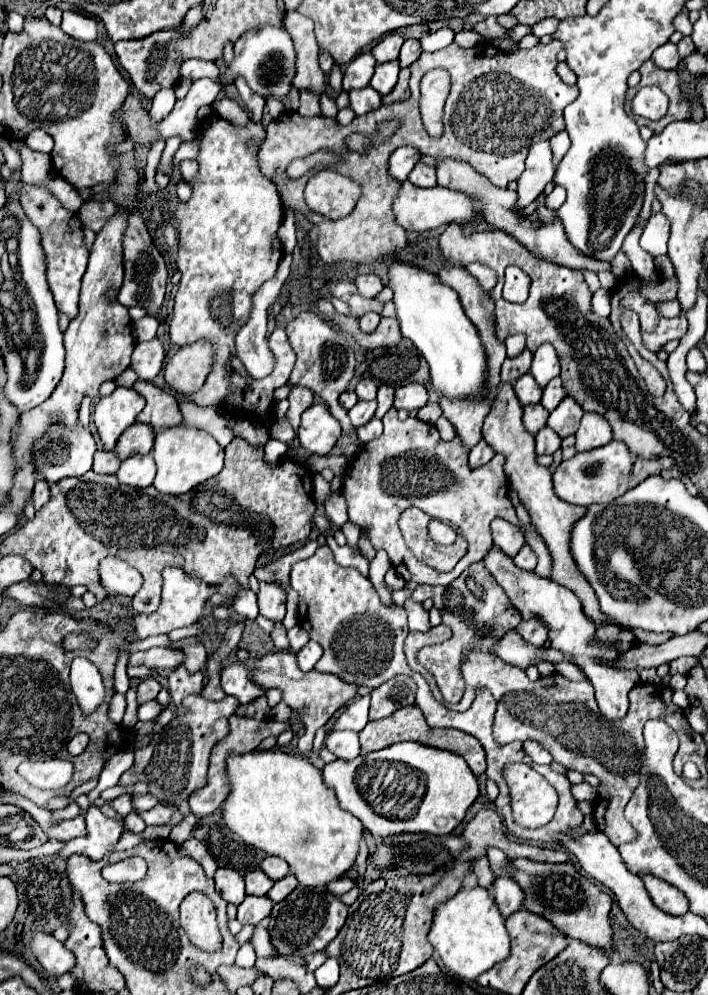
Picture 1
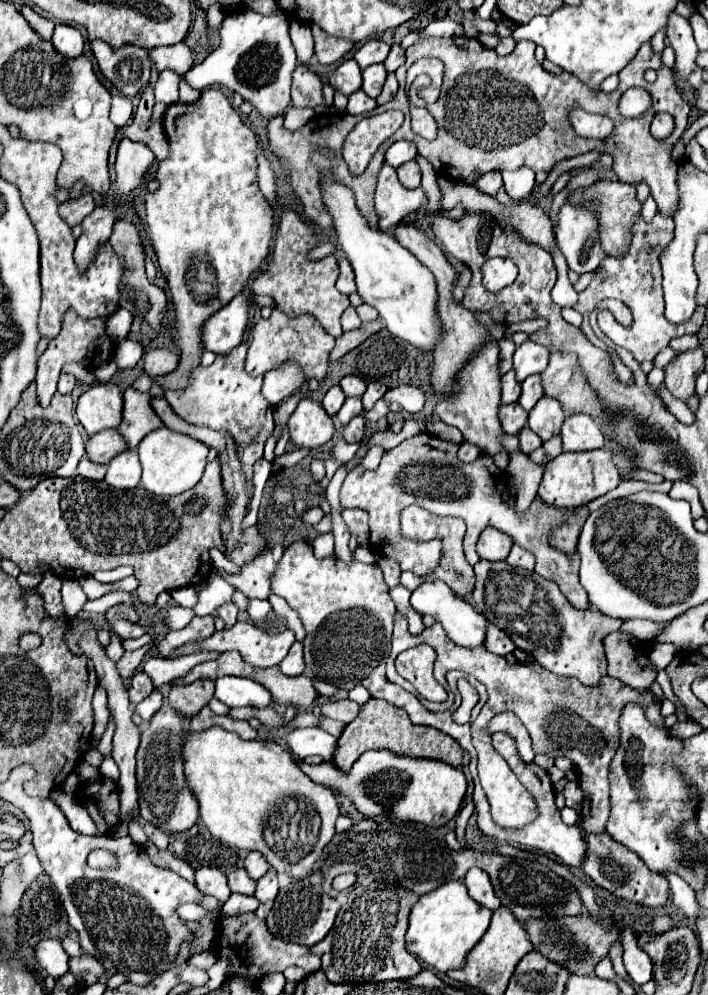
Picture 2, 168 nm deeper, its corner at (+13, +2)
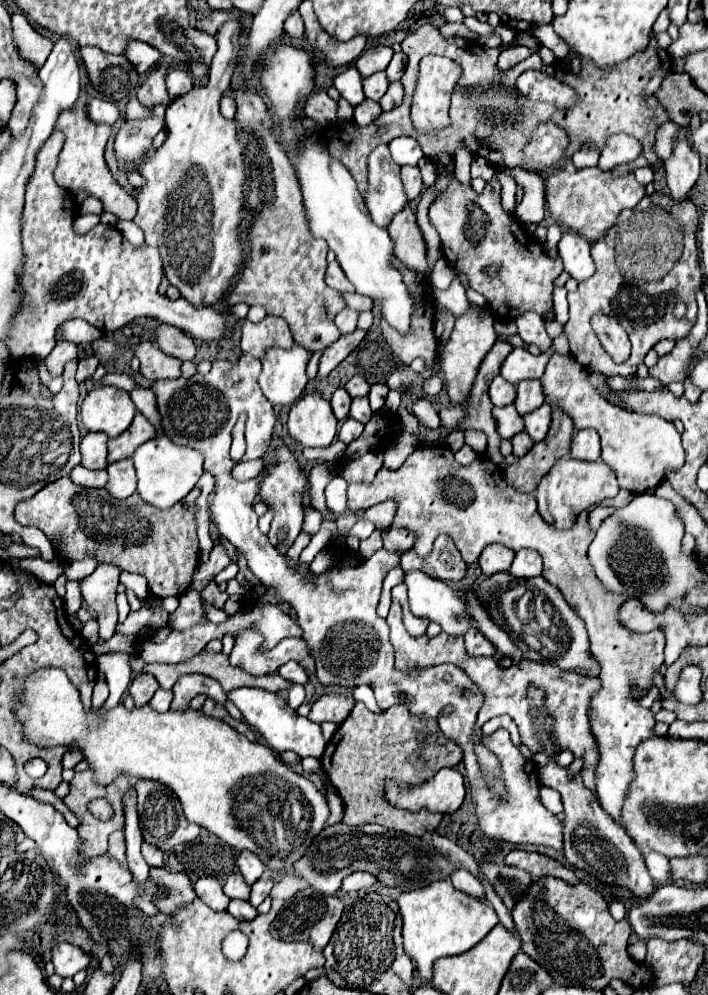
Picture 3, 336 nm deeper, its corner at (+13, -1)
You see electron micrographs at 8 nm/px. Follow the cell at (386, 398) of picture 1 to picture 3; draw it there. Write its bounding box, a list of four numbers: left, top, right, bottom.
[369,384,389,412]

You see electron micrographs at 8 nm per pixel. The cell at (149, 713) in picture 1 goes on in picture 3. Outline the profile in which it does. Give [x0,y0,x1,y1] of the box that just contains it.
[149,688,173,712]

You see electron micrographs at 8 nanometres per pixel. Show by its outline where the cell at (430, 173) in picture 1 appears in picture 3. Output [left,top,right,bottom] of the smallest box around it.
[401,166,423,200]

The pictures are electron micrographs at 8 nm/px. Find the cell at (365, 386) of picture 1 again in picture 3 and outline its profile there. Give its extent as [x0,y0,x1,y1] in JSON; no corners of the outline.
[345,376,369,398]

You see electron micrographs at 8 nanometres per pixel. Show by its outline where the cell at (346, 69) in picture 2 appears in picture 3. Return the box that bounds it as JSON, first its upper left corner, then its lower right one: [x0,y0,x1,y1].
[335,66,365,106]

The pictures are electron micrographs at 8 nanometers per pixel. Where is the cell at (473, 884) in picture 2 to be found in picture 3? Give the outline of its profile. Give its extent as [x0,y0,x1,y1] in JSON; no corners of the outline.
[451,868,485,898]

